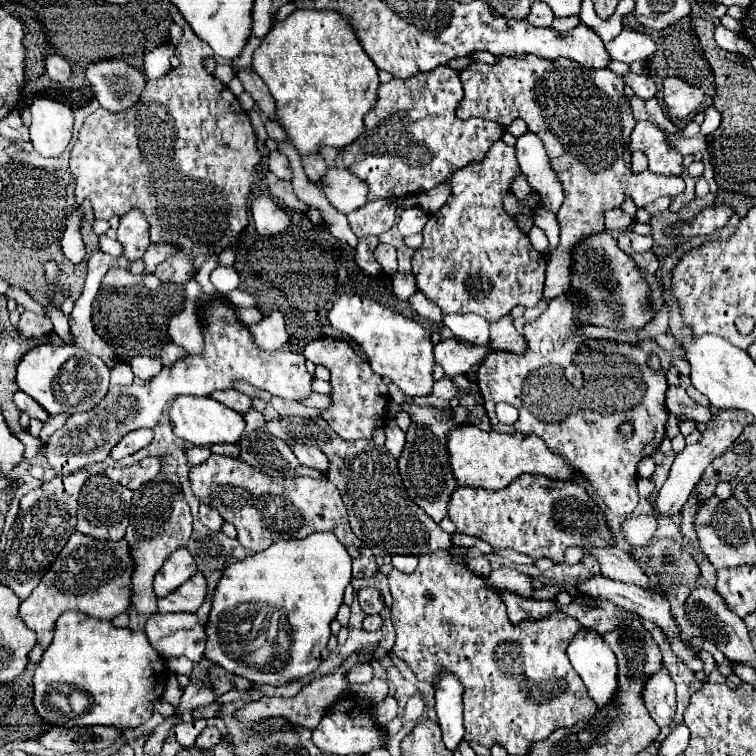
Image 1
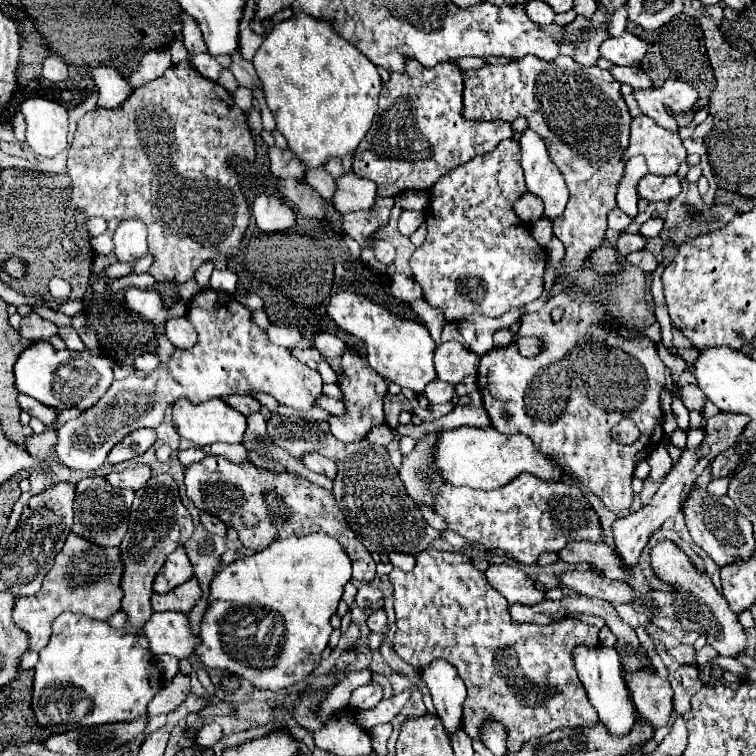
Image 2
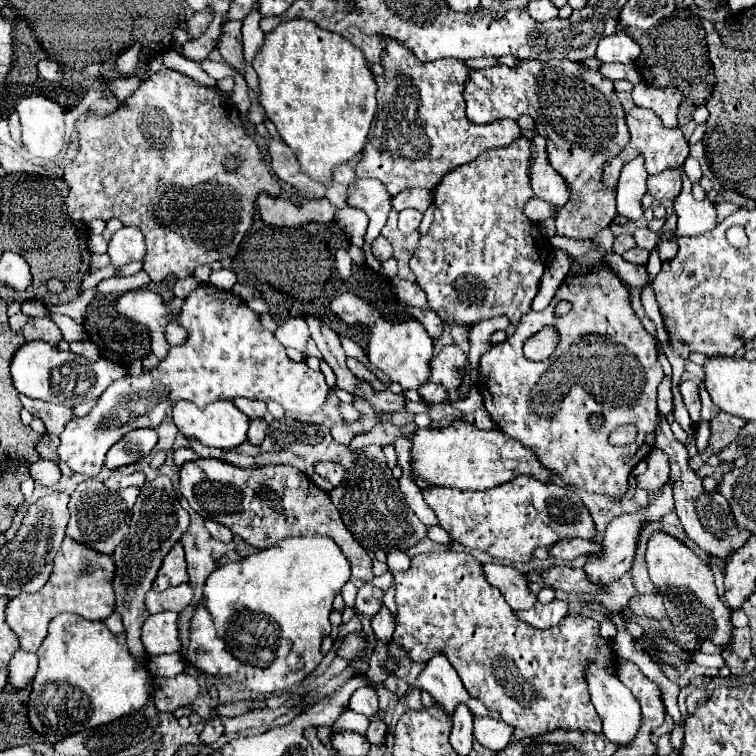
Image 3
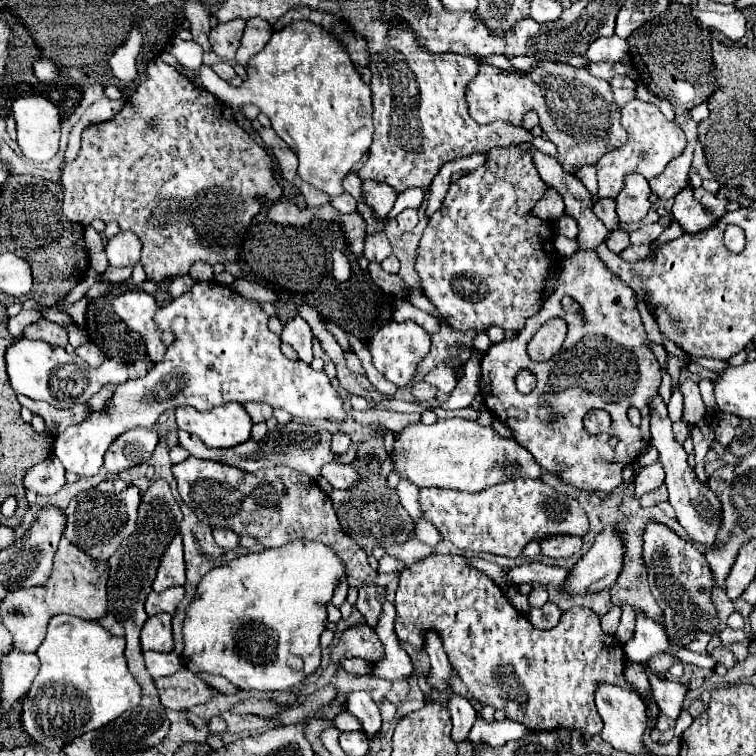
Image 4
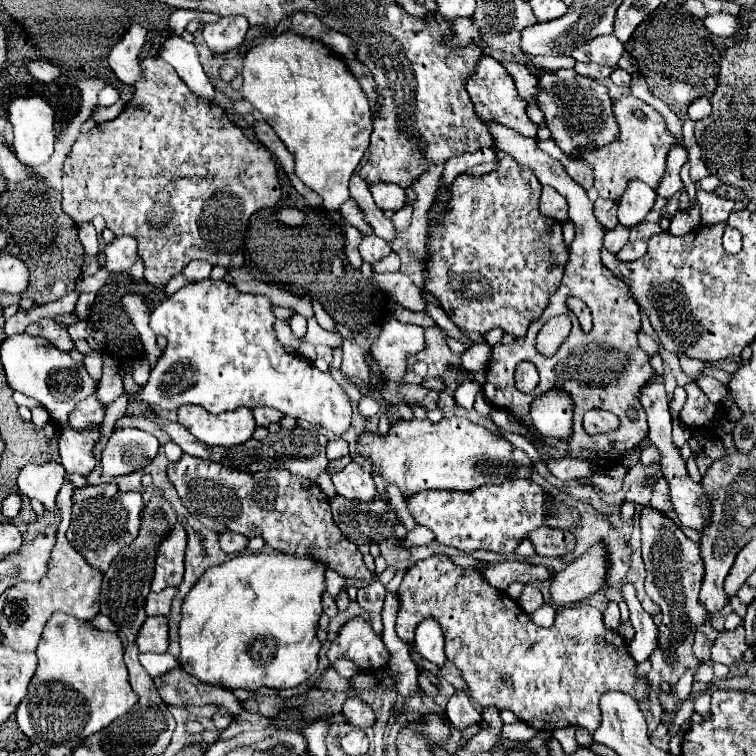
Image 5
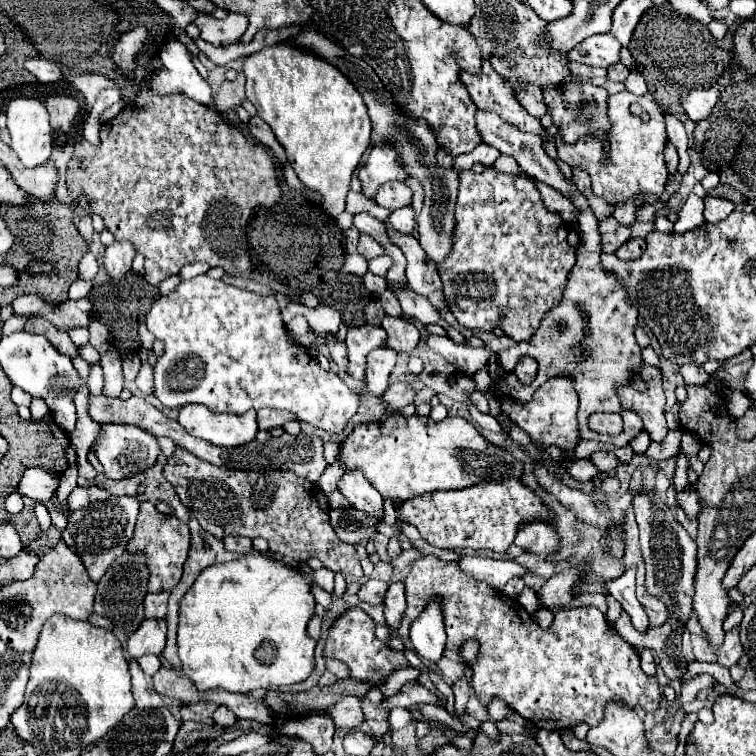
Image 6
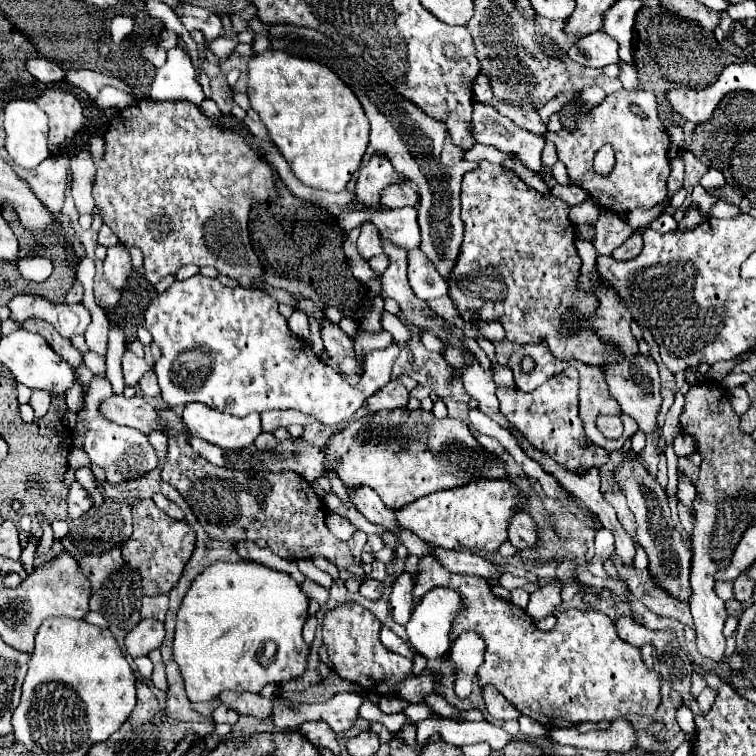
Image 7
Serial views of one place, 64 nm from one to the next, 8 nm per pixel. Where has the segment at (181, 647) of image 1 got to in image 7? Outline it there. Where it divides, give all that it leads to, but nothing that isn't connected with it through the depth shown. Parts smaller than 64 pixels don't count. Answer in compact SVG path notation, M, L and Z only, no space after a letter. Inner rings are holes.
M150 618L150 620L142 620L132 632L128 632L124 646L132 658L140 658L160 648L162 640L164 640L164 624L160 620Z

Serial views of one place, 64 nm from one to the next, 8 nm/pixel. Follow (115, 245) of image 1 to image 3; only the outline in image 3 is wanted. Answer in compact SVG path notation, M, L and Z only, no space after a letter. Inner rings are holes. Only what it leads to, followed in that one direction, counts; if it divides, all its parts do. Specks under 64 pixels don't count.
M106 234L90 236L90 238L88 238L88 248L90 248L90 252L92 252L92 254L106 254L106 250L108 250Z

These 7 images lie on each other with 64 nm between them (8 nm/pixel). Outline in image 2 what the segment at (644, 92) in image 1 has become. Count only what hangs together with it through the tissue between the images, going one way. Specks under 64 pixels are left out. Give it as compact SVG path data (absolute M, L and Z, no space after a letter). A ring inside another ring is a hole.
M614 66L610 68L612 76L618 80L618 82L624 82L624 84L630 84L634 90L652 90L652 80L640 70L640 68L634 68L634 66Z

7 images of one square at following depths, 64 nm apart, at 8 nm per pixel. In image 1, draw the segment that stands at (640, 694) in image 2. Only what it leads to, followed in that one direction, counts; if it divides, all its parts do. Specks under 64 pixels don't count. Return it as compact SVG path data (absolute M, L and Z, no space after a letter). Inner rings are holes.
M664 666L660 672L650 676L642 698L650 716L656 720L656 724L660 728L670 726L670 722L674 720L674 712L676 712L676 684L672 682Z

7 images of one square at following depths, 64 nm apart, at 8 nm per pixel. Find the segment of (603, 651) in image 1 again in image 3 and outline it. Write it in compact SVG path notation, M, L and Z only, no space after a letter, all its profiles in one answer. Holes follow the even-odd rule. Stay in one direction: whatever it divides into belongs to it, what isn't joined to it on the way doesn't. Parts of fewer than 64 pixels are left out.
M590 662L586 666L586 684L588 684L588 692L590 692L590 700L604 724L602 732L606 734L608 740L612 740L614 744L620 744L620 746L628 746L638 728L640 728L640 704L638 700L634 700L634 694L620 682L618 674L616 674L616 668L612 666L598 666L594 662Z

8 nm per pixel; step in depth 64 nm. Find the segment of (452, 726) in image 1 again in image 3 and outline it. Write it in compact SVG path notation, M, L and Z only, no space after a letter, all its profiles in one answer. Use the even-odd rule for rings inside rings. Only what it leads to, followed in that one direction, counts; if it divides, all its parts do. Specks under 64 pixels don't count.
M434 656L426 668L422 670L422 674L416 678L416 686L430 692L434 702L448 714L452 716L458 704L466 704L471 708L473 714L481 716L489 716L500 720L500 714L491 711L482 704L478 699L472 698L462 680L458 678L456 670L452 668L452 664L446 660L446 656Z

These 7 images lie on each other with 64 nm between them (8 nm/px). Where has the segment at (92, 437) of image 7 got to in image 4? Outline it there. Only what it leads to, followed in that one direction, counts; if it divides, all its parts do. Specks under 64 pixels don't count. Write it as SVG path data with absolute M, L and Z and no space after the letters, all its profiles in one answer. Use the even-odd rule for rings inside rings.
M86 342L86 344L78 346L78 348L74 348L74 352L94 368L96 368L96 364L102 364L102 360L104 360L104 354L100 352L100 348L94 342ZM136 428L124 432L114 444L110 444L104 460L104 468L112 474L118 474L124 468L148 462L158 444L158 434L148 428Z

